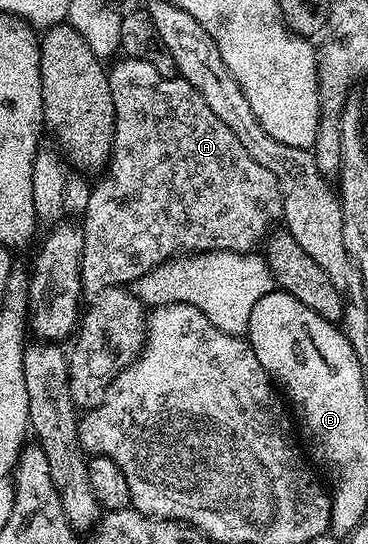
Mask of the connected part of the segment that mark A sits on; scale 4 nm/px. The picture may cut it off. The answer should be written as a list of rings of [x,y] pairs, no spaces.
[[[122,58],[122,63],[115,67],[108,68],[109,84],[111,85],[111,97],[115,101],[115,137],[113,138],[113,156],[110,157],[107,166],[104,168],[105,177],[90,190],[89,205],[83,212],[83,230],[85,233],[85,244],[83,245],[83,257],[81,258],[81,281],[86,292],[100,293],[106,291],[108,287],[120,287],[143,277],[148,271],[153,271],[161,263],[174,258],[182,253],[196,253],[199,251],[243,251],[252,252],[264,244],[267,236],[274,230],[273,222],[282,218],[285,201],[281,196],[281,182],[272,175],[211,113],[211,105],[203,101],[203,97],[197,92],[197,89],[185,79],[164,75],[142,59]]]

